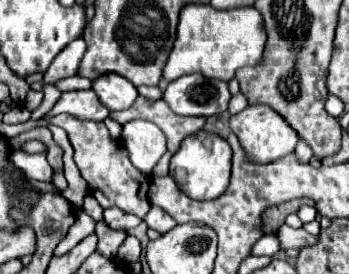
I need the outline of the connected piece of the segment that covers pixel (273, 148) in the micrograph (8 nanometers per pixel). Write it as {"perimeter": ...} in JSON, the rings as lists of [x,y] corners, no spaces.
{"perimeter":[[[248,106],[240,114],[234,114],[230,118],[230,128],[238,136],[240,146],[246,152],[246,158],[254,164],[270,164],[274,160],[280,160],[282,156],[288,156],[294,152],[298,138],[294,136],[292,128],[284,124],[282,116],[272,112],[268,106]]]}

